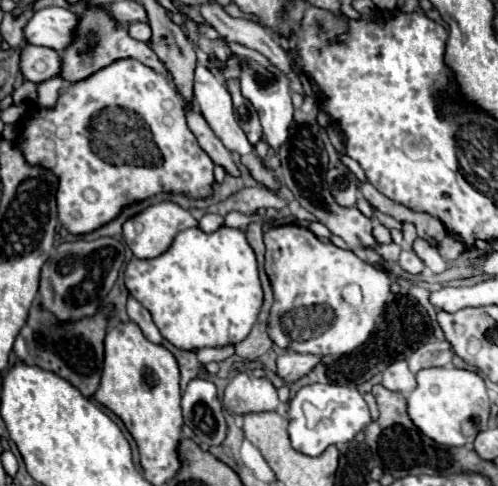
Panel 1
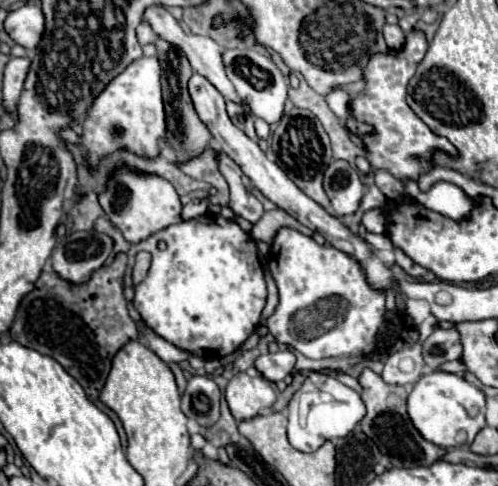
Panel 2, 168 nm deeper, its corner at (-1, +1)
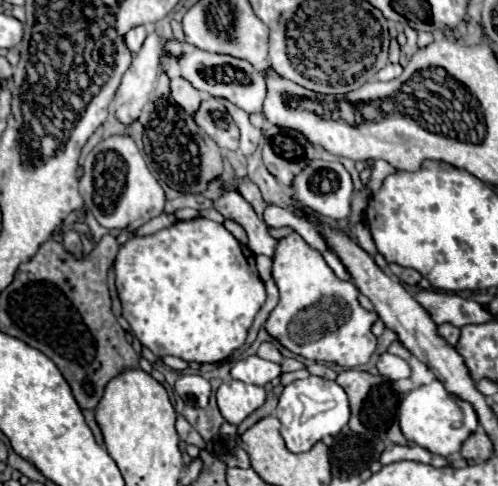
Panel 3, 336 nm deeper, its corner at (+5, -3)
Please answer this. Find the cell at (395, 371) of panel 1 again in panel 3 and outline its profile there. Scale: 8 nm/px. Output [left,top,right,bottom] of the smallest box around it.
[378,352,410,380]

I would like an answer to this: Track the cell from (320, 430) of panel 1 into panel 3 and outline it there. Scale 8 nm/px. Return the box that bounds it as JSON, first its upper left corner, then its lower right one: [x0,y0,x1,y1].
[276,376,350,452]

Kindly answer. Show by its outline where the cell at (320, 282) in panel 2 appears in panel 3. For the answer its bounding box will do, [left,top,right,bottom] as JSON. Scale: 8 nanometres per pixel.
[264,232,378,368]

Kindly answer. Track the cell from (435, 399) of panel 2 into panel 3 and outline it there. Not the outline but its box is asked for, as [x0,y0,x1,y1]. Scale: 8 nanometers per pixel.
[398,380,478,456]

